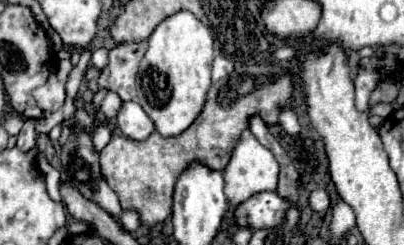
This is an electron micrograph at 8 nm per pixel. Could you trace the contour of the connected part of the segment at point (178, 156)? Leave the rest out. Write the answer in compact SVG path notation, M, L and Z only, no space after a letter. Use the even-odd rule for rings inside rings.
M253 64L235 68L229 76L213 82L205 106L197 120L179 136L165 138L153 132L145 142L125 136L111 136L109 144L101 150L101 176L119 196L123 210L139 212L143 226L157 226L169 218L171 196L177 176L189 162L199 160L211 168L223 170L239 142L241 132L249 126L249 116L259 112L267 124L275 124L279 106L291 100L291 76L279 64Z

